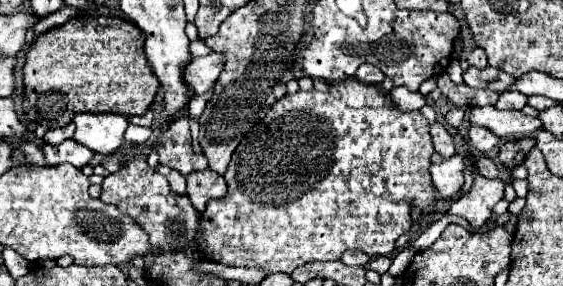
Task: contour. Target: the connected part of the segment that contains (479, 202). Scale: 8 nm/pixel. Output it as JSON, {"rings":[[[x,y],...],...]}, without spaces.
{"rings":[[[475,167],[471,171],[473,171],[473,187],[467,195],[459,197],[451,205],[449,215],[463,217],[471,223],[471,227],[479,229],[491,219],[493,207],[503,199],[505,181],[503,179],[487,179]]]}

